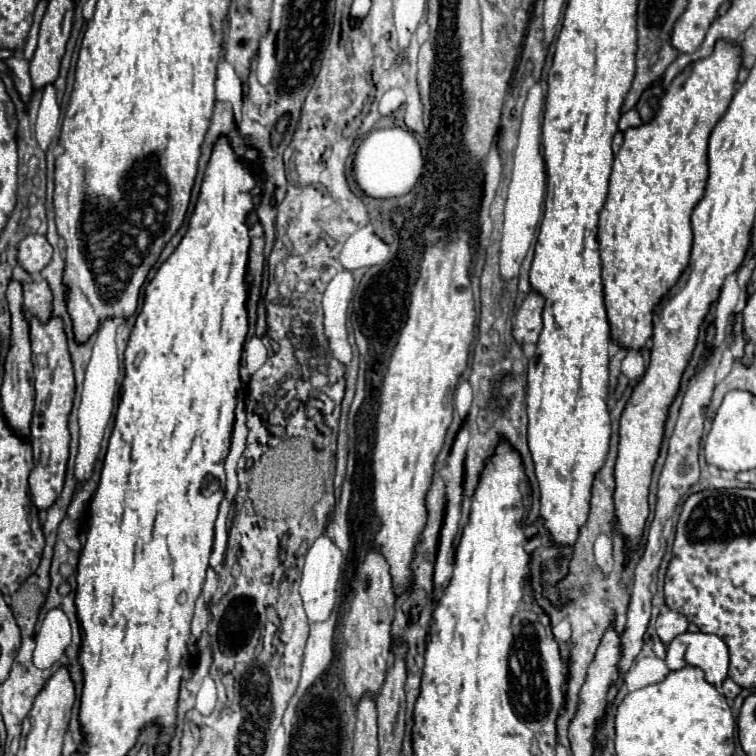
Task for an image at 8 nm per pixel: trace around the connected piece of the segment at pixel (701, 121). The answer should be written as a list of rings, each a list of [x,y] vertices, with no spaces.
[[[719,40],[709,58],[687,66],[667,86],[663,100],[659,102],[657,116],[639,128],[625,132],[623,146],[615,156],[613,174],[609,180],[609,196],[599,218],[599,252],[603,268],[603,294],[607,318],[611,324],[611,340],[617,346],[629,350],[645,348],[645,342],[653,336],[653,310],[661,298],[673,288],[679,276],[685,272],[691,256],[693,232],[691,212],[705,194],[707,184],[707,142],[709,134],[725,114],[741,66],[741,48]]]

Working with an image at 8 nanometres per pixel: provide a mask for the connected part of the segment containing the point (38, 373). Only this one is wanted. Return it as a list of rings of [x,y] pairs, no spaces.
[[[51,318],[49,322],[31,320],[31,348],[33,348],[33,372],[35,372],[35,412],[31,422],[31,446],[35,468],[29,476],[29,492],[37,510],[47,510],[53,506],[63,490],[65,464],[69,454],[69,430],[67,416],[73,406],[75,378],[73,366],[67,352],[67,336],[63,332],[63,322]]]

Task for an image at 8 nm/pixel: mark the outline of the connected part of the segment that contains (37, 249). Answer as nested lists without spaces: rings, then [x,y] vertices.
[[[29,234],[17,246],[17,264],[33,276],[39,274],[51,262],[51,254],[53,248],[45,236]]]

